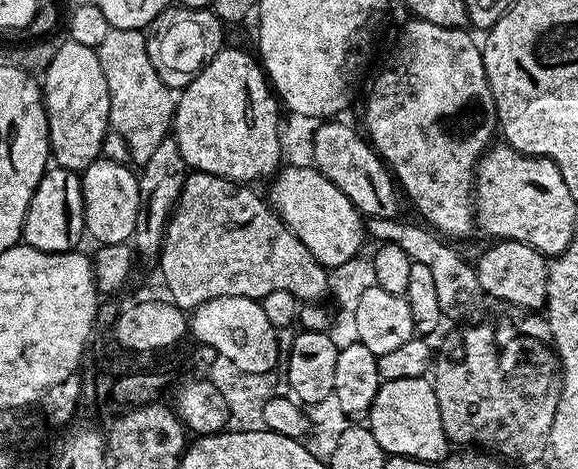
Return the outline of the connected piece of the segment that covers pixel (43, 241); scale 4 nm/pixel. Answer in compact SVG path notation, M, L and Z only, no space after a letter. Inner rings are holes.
M60 168L46 170L44 176L39 180L39 184L35 188L35 196L31 196L31 204L27 208L23 231L24 245L43 252L66 254L69 250L77 250L80 247L81 238L85 237L83 192L78 171Z

